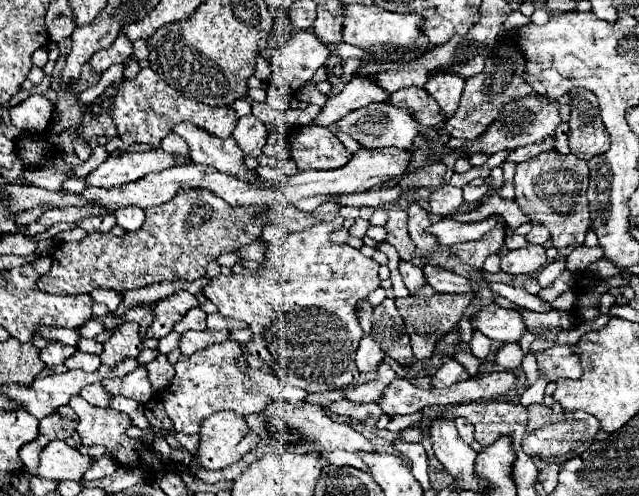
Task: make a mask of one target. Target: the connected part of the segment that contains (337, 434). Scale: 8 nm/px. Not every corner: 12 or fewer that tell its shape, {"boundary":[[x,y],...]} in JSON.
{"boundary":[[277,404],[247,420],[265,444],[371,472],[371,440],[321,406]]}

